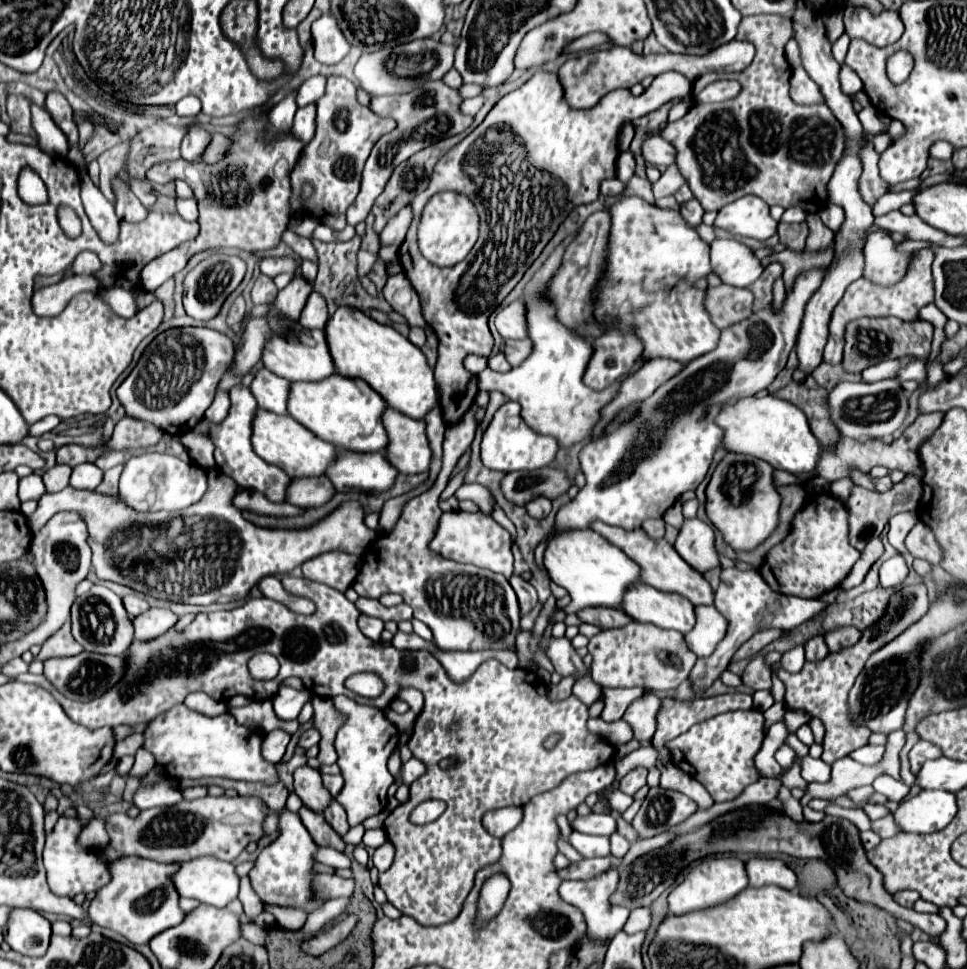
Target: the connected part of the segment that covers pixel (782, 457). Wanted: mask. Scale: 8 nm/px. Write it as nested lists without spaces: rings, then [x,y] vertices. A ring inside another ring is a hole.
[[[767,395],[761,399],[757,397],[739,399],[735,405],[725,407],[717,415],[717,425],[725,429],[723,447],[727,447],[729,451],[753,455],[757,459],[767,461],[775,469],[789,471],[793,475],[813,473],[823,453],[823,445],[811,433],[805,413],[797,409],[793,403],[783,401],[775,395]]]

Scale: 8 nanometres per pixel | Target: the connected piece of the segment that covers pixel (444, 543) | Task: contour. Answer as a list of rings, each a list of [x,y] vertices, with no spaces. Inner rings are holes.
[[[465,511],[443,513],[435,539],[429,543],[429,549],[457,563],[473,563],[477,567],[485,567],[495,573],[501,573],[505,577],[513,575],[511,535],[497,521],[493,521],[491,515],[485,515],[481,511],[479,513],[465,513]]]

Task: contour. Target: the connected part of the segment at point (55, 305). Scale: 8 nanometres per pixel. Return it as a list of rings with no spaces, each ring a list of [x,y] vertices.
[[[69,275],[59,283],[39,289],[33,293],[31,305],[39,317],[55,317],[59,315],[71,297],[83,291],[97,291],[99,283],[93,275]]]

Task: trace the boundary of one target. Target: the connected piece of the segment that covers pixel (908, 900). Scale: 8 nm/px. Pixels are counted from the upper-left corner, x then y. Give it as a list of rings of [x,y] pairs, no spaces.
[[[899,891],[897,895],[893,895],[897,903],[901,903],[903,907],[913,907],[913,903],[919,899],[917,891]]]

